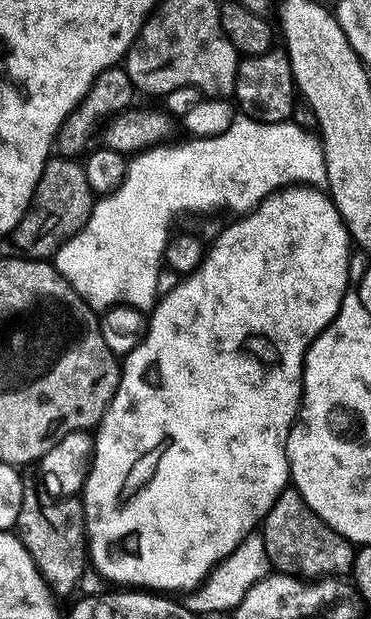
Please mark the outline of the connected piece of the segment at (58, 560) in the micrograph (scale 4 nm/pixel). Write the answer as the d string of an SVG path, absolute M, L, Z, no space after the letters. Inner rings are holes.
M24 479L23 505L16 525L16 535L28 550L28 554L32 554L36 566L55 597L63 598L62 596L68 595L81 582L86 568L88 572L86 519L81 499L73 496L55 498L53 495L44 494L37 479Z

